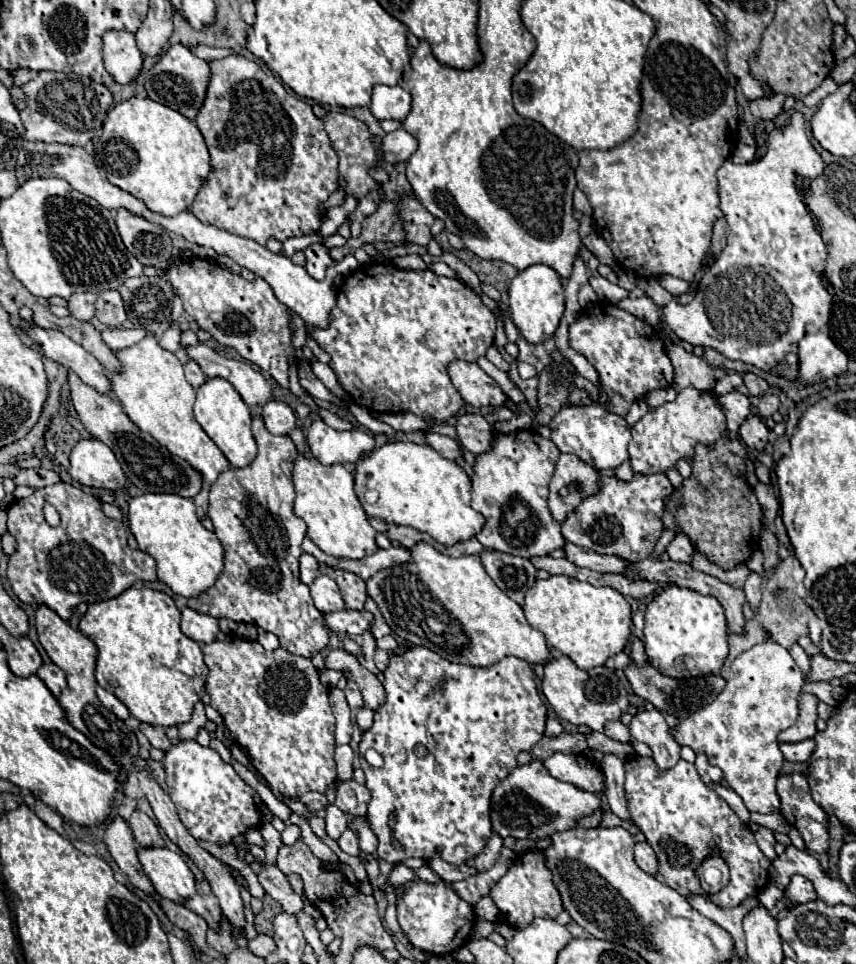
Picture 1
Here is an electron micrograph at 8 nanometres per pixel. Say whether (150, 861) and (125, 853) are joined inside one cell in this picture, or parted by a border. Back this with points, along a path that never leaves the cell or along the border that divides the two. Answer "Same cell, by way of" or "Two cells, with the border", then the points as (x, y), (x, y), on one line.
Two cells, with the border (138, 846), (137, 856), (139, 862), (141, 863), (142, 871), (145, 873), (145, 876), (149, 878), (150, 883), (153, 885), (154, 891)

